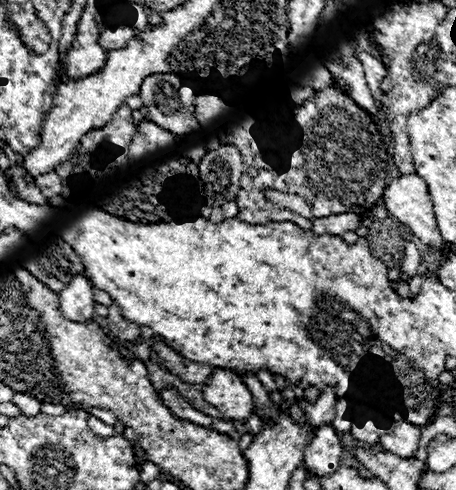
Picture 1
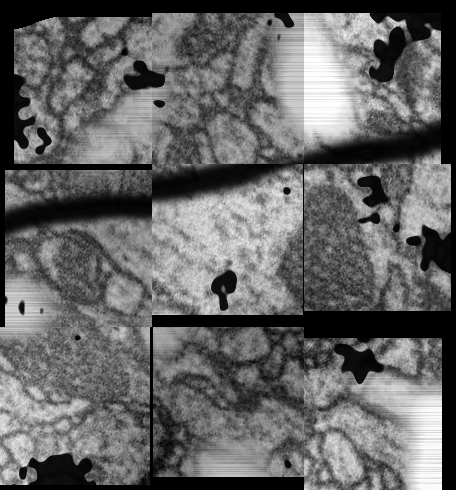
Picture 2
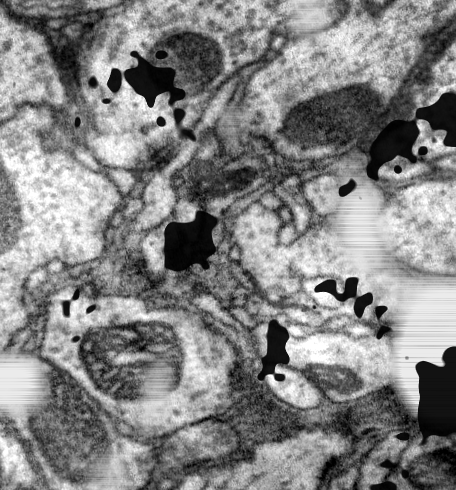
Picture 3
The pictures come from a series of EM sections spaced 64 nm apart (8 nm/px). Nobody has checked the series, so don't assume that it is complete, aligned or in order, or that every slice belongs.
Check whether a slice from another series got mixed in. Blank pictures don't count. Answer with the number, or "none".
3

